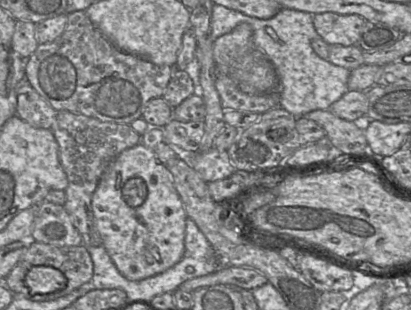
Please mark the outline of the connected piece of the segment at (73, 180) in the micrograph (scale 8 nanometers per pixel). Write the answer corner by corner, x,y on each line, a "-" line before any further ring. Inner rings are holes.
59,111
51,130
59,145
59,159
68,179
64,208
82,237
85,246
101,246
92,211
92,195
109,164
127,148
141,143
139,135
129,124
105,122
83,114

